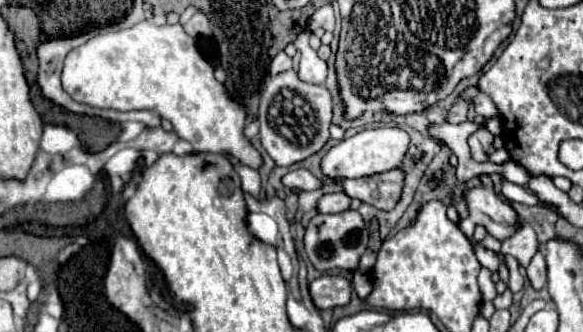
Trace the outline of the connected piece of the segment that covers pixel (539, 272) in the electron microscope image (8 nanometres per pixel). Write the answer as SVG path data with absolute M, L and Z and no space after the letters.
M537 252L533 260L527 266L527 276L531 280L531 286L535 290L541 290L547 284L547 266L545 266L545 256L543 252Z

